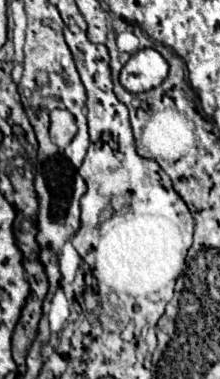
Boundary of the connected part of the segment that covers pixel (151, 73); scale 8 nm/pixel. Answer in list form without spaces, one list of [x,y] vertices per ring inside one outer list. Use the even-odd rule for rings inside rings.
[[[140,49],[120,71],[120,83],[130,93],[158,87],[168,75],[168,61],[156,49]]]

